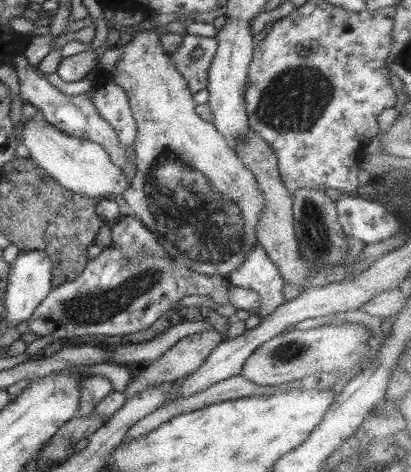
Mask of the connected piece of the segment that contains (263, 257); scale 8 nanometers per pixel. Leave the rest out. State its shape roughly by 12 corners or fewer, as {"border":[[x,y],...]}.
{"border":[[258,243],[229,284],[258,294],[260,319],[284,304],[280,271]]}

